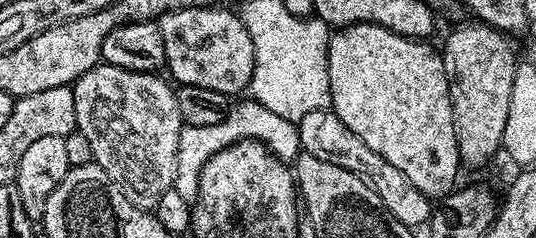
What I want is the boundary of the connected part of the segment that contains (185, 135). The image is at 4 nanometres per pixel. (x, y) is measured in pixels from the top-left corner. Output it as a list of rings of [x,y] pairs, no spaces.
[[[252,97],[241,100],[230,106],[228,117],[220,123],[204,127],[182,126],[179,135],[179,163],[176,169],[174,188],[179,195],[183,196],[183,199],[187,199],[189,202],[196,200],[198,179],[202,173],[203,166],[219,151],[234,145],[236,142],[258,139],[262,145],[268,146],[278,158],[286,163],[294,160],[300,154],[301,140],[298,138],[296,123],[276,115],[274,111],[270,111],[265,105],[261,105]]]

